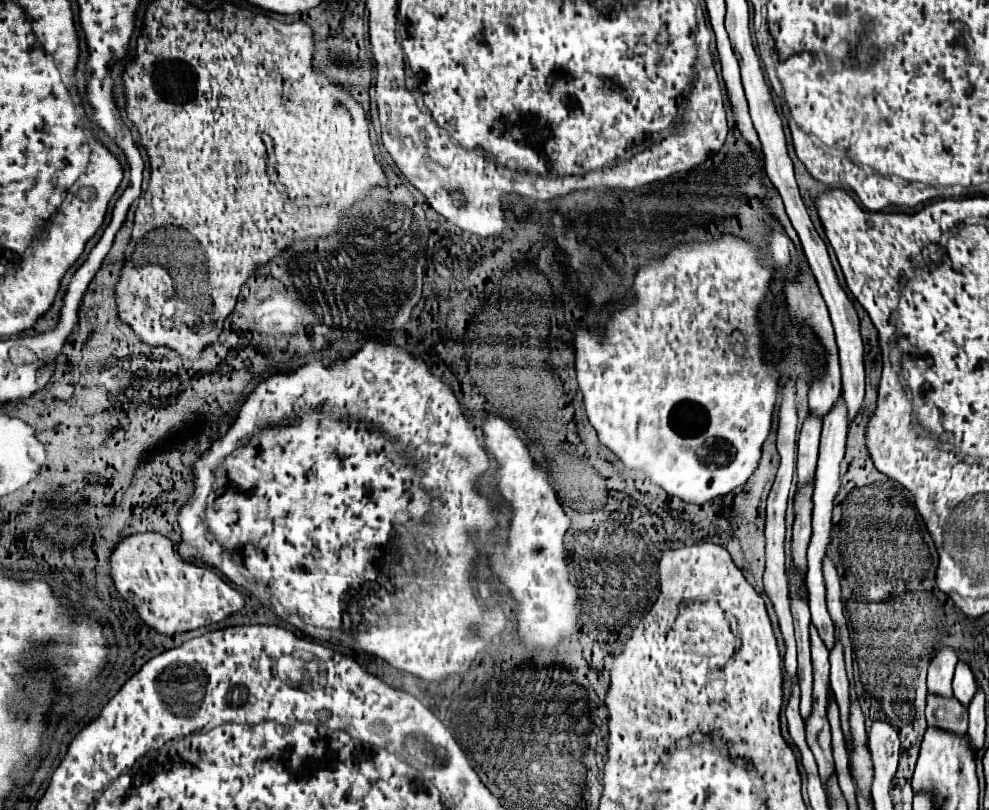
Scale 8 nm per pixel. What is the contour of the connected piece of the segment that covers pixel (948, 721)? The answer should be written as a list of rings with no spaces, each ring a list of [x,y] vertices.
[[[927,697],[927,725],[929,727],[941,727],[943,731],[953,731],[955,735],[967,733],[967,709],[955,699],[945,697]]]

